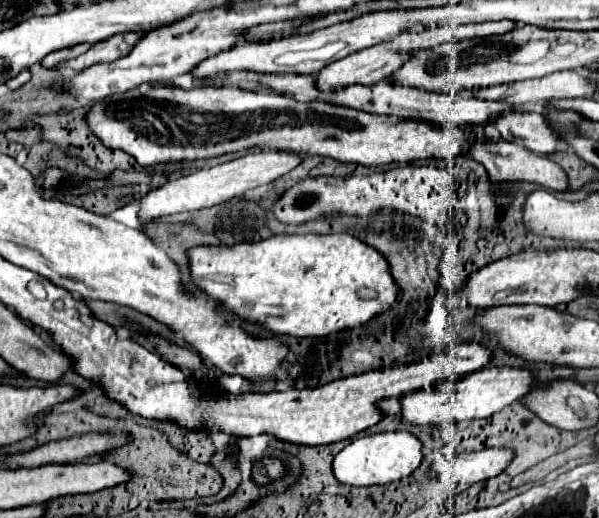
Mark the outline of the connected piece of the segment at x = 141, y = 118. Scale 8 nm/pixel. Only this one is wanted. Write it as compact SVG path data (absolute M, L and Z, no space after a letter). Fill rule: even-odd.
M265 74L261 76L261 82L281 94L267 90L247 92L231 86L191 90L149 86L147 92L135 88L121 94L121 100L115 100L113 96L95 102L89 112L89 128L97 138L101 138L101 142L105 142L105 146L129 152L141 166L153 166L159 162L193 162L251 146L297 150L297 154L309 156L331 156L339 162L355 162L363 166L427 158L443 160L447 156L445 134L441 134L441 126L433 126L453 122L449 114L455 102L447 94L425 94L425 90L393 86L393 82L349 86L349 90L341 90L341 94L321 94L315 80L307 74Z

